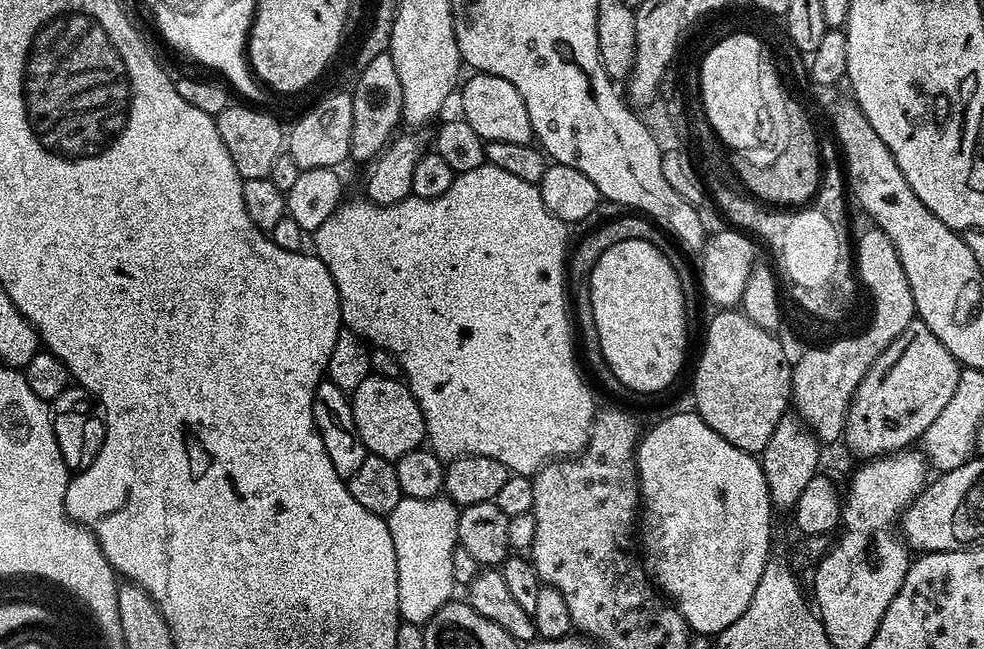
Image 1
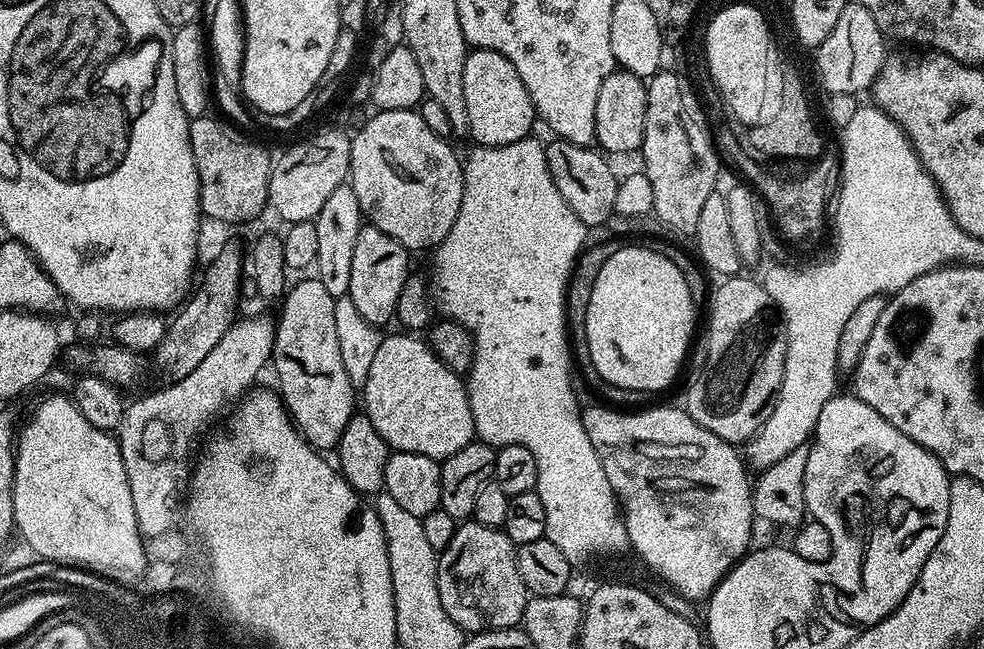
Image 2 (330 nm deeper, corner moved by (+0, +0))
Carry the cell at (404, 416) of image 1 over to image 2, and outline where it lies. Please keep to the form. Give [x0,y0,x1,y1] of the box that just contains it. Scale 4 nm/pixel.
[362,335,476,462]

